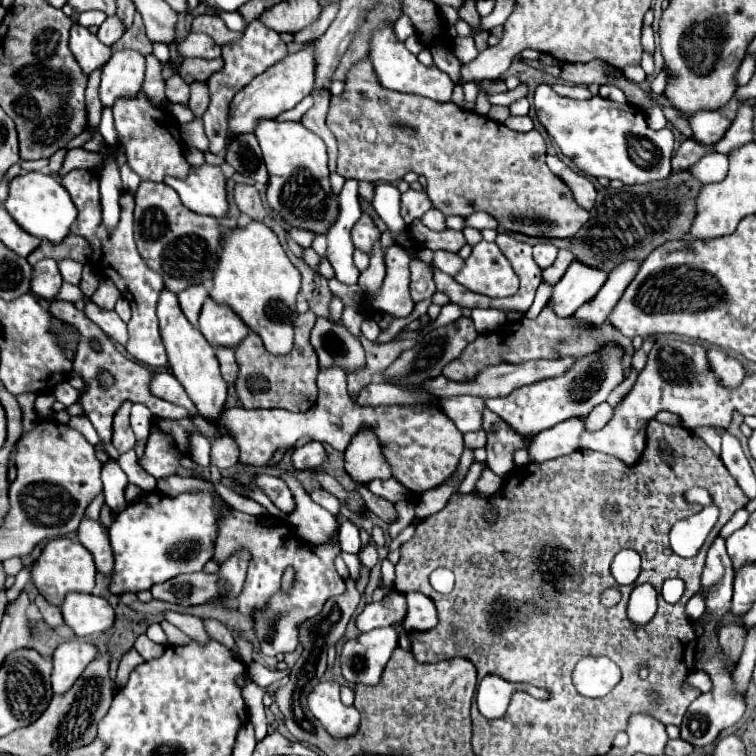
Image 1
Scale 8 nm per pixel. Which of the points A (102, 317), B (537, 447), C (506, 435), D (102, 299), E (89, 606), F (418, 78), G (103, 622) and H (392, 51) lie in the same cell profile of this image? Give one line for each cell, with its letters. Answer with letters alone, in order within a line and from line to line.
A
B
C
D
E G
F H

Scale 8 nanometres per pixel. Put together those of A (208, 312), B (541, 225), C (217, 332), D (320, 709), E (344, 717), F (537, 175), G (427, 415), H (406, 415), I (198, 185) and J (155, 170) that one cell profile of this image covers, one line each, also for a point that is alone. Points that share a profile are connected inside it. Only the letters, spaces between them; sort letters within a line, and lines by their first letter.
A C
B F
D E
G H
I
J

